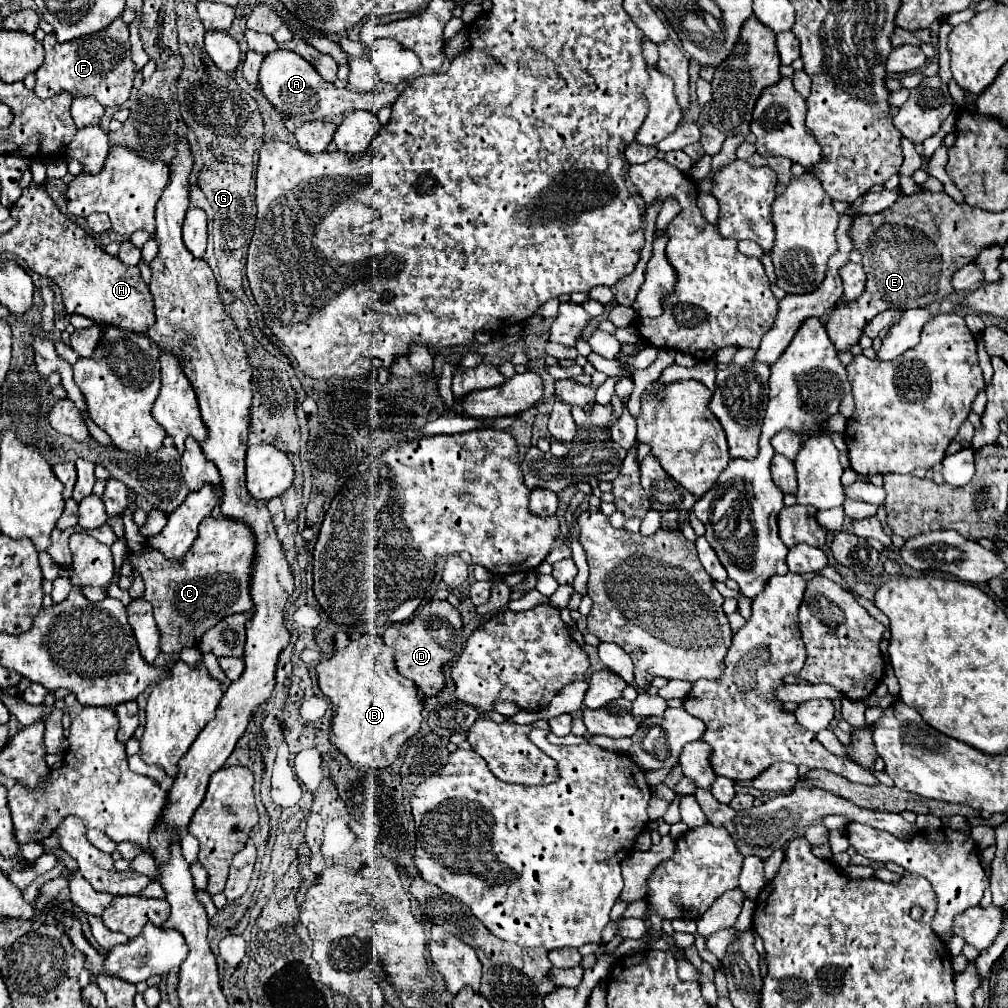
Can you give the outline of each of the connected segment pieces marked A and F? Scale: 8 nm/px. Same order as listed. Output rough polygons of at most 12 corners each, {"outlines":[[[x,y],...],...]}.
{"outlines":[[[272,51],[260,89],[300,121],[378,113],[396,91],[356,93],[324,81],[306,59]],[[128,25],[58,43],[46,35],[34,93],[130,97]]]}

